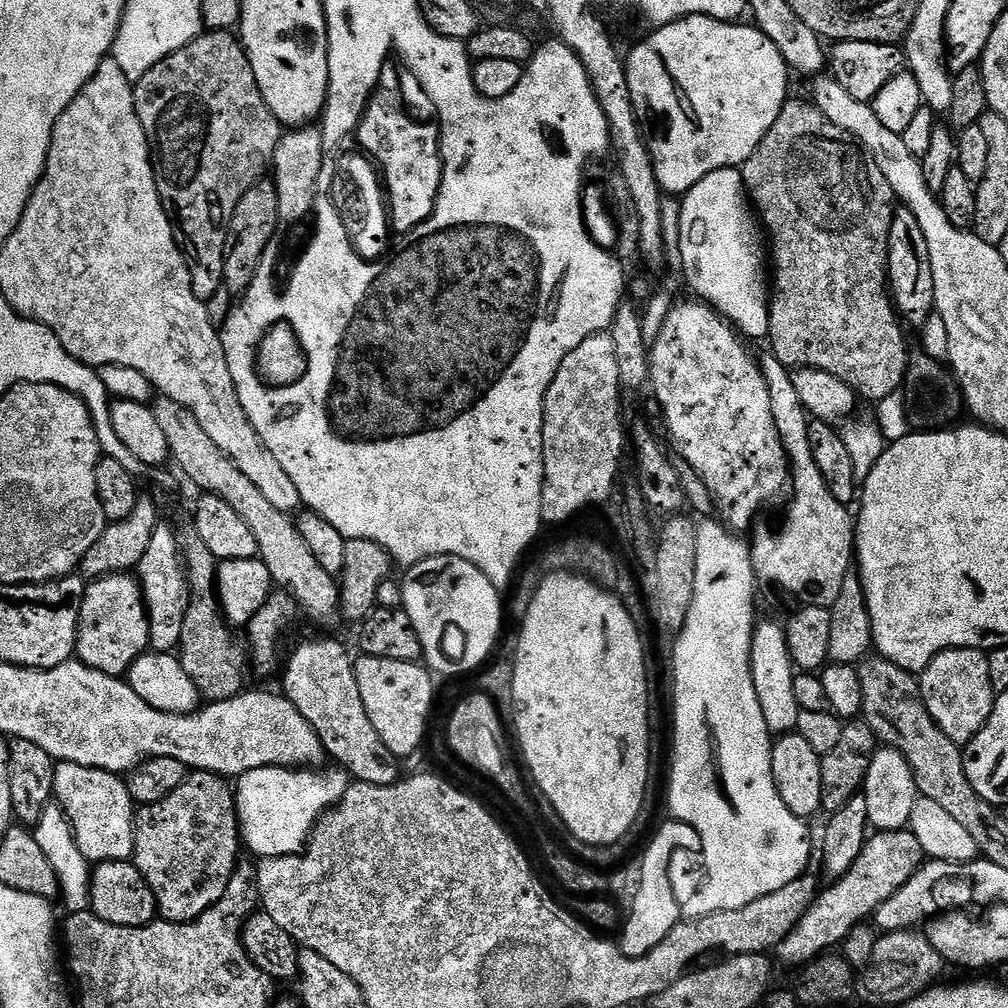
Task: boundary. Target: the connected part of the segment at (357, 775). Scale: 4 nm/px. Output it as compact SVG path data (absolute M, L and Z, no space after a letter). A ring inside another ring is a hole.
M308 640L305 644L300 644L292 653L287 653L286 663L282 668L282 676L284 672L284 688L282 687L283 695L288 697L288 701L298 710L298 714L302 714L302 718L306 718L306 722L310 722L310 726L314 726L314 730L318 734L318 738L324 744L325 753L329 757L332 756L337 765L343 771L347 772L353 781L361 784L373 784L374 786L386 786L387 784L394 784L401 779L402 772L400 772L401 761L390 750L386 750L386 742L382 742L382 738L378 738L378 730L374 730L370 718L366 718L366 706L362 706L362 694L358 694L358 678L356 677L356 666L353 657L348 657L348 652L336 640Z

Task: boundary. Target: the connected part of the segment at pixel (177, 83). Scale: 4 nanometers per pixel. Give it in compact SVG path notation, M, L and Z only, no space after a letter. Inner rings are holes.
M203 31L188 45L184 45L177 52L172 52L166 58L162 58L162 62L158 62L153 66L141 80L135 81L134 91L136 93L138 118L146 130L152 150L152 169L156 175L158 194L164 200L168 214L172 217L175 227L178 229L184 258L188 262L188 269L192 275L192 289L199 300L210 301L214 298L216 291L224 284L226 238L228 237L228 227L234 218L234 210L238 206L238 202L242 202L242 194L246 194L246 190L250 190L250 186L254 186L258 181L265 179L269 175L272 159L278 150L278 142L282 135L282 125L278 122L278 118L274 118L270 106L266 106L266 102L258 90L254 70L250 70L250 62L247 54L244 53L244 46L232 32Z

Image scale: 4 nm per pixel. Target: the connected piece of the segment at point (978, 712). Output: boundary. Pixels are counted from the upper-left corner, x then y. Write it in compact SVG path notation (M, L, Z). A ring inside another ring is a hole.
M948 648L932 659L918 679L926 710L946 738L963 746L986 726L998 693L990 686L990 662L981 649Z

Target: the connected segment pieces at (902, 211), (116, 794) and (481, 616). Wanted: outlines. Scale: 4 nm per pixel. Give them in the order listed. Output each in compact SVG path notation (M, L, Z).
M897 207L894 218L890 222L890 238L888 239L888 283L890 295L896 311L905 325L923 326L928 317L933 315L934 274L930 270L930 250L926 246L926 234L922 234L922 226L918 226L918 218L906 207Z
M60 762L54 774L54 800L65 812L69 826L76 837L78 850L89 862L101 860L132 860L136 850L137 805L128 792L128 785L115 772L98 770L90 766L78 766L74 762Z
M457 556L426 558L405 572L408 573L402 577L403 609L410 614L418 642L422 642L423 663L433 673L441 672L444 676L460 676L479 669L501 639L501 589L495 588L478 566Z

